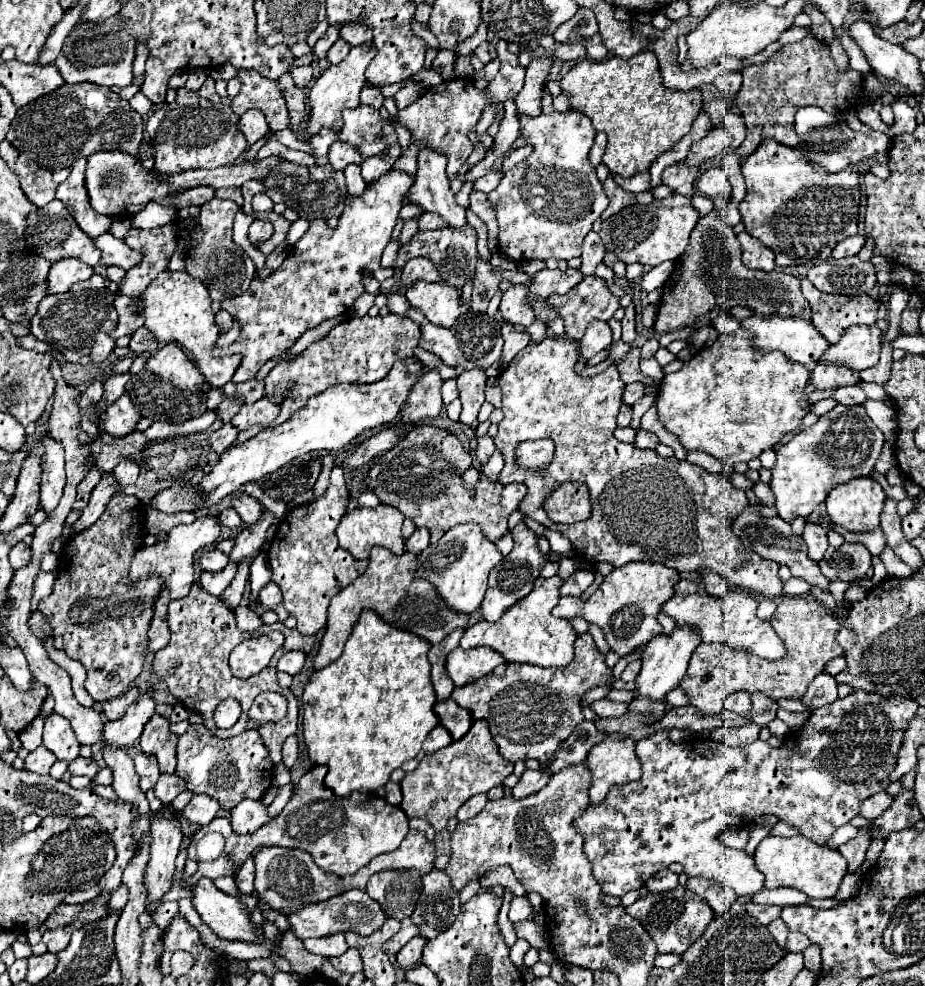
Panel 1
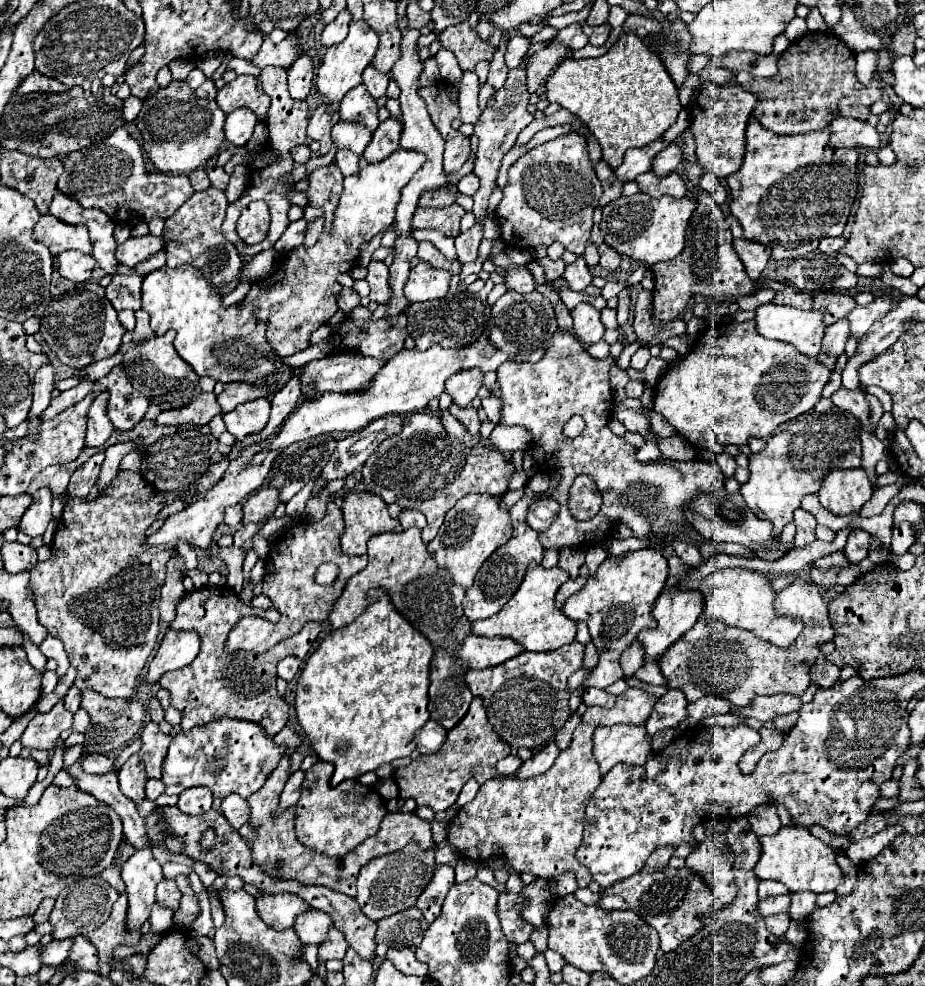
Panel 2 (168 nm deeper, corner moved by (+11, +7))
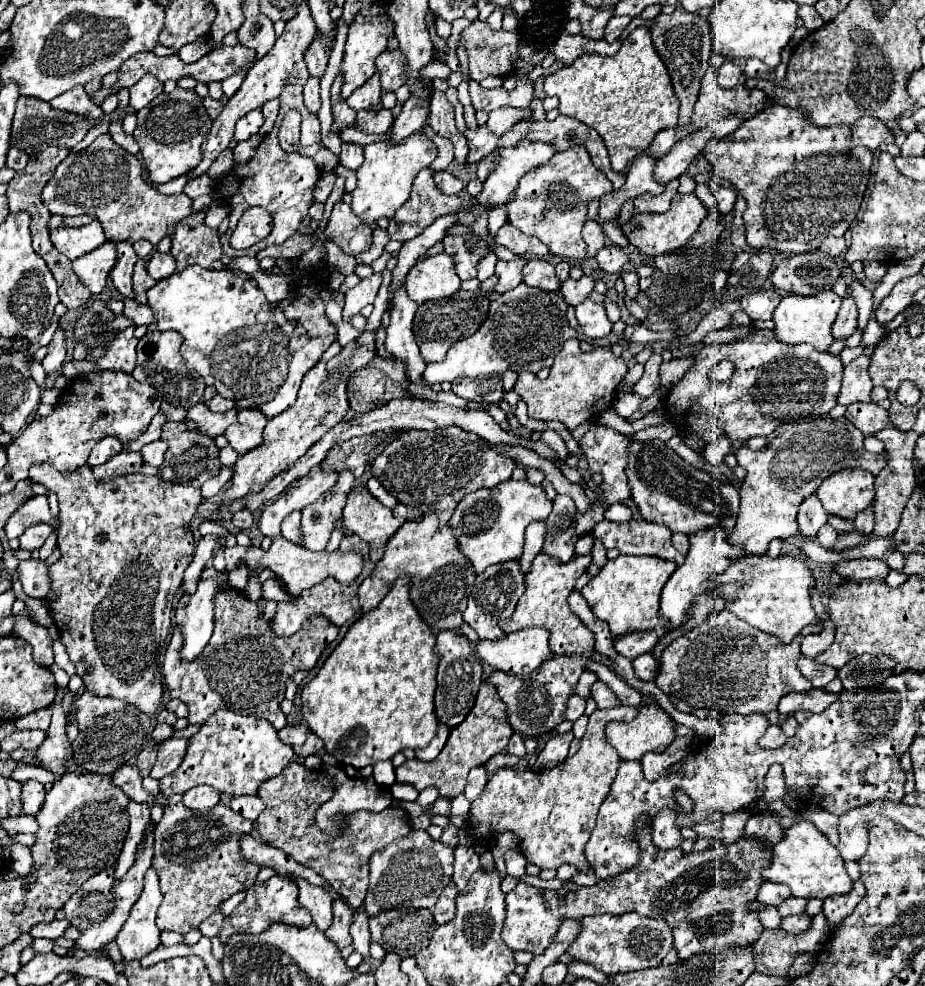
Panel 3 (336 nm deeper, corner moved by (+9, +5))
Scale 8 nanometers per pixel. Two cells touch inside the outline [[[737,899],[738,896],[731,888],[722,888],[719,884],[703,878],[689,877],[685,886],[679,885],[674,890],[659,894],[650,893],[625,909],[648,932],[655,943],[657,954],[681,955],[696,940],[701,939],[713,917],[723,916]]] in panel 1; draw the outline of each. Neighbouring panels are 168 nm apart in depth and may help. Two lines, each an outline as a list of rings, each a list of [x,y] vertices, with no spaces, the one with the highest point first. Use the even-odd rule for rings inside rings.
[[[689,877],[685,887],[691,893],[697,894],[706,904],[710,905],[713,917],[716,918],[723,916],[734,904],[734,901],[738,899],[738,896],[731,888],[722,888],[719,884],[703,878]]]
[[[677,886],[674,890],[650,893],[640,900],[636,900],[630,906],[626,906],[626,913],[640,922],[648,932],[657,948],[657,954],[681,955],[696,940],[701,939],[706,927],[713,919],[713,911],[710,905],[700,899],[697,894],[687,890],[685,886]]]

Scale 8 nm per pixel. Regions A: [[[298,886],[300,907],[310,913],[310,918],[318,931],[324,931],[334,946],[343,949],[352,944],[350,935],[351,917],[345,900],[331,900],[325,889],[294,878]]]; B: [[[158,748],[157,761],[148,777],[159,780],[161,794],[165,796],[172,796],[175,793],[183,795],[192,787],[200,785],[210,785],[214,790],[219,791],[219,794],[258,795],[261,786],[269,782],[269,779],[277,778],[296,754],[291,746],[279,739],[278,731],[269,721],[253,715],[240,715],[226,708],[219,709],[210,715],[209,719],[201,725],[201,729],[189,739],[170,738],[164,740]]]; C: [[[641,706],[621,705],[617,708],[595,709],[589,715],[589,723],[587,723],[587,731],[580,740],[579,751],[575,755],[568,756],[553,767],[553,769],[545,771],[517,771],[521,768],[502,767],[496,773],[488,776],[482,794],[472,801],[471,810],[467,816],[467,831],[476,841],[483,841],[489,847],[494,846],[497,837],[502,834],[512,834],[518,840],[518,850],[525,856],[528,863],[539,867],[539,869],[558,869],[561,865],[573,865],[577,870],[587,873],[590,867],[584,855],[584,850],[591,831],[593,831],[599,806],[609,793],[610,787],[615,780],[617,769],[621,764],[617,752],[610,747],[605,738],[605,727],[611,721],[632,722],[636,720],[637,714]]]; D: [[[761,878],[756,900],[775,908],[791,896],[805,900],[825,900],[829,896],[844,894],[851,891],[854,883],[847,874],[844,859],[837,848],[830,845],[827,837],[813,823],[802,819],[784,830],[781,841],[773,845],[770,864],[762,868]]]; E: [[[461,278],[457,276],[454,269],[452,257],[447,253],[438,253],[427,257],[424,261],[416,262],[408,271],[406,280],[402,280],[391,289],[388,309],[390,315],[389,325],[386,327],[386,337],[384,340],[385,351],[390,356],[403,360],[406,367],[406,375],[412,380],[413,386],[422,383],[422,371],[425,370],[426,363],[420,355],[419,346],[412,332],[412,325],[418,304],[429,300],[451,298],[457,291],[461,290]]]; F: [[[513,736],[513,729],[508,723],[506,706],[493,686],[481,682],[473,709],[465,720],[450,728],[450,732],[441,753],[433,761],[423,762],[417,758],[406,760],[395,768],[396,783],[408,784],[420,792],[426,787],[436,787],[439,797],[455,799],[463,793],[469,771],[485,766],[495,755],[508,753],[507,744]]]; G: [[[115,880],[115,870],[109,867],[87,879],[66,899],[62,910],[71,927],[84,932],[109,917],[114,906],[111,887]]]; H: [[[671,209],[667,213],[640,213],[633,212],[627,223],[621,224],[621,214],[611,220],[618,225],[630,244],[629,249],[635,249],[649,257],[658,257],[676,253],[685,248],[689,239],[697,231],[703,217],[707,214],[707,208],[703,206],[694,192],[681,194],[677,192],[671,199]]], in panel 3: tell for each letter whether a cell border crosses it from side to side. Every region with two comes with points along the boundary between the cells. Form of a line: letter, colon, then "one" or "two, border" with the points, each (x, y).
A: two, border (333, 900), (331, 904), (332, 919), (324, 932)
B: two, border (188, 739), (178, 766), (159, 780)
C: one
D: two, border (762, 881), (768, 880), (782, 883), (790, 890), (792, 895)
E: two, border (406, 280), (405, 288), (407, 295), (417, 304)
F: one
G: one
H: one

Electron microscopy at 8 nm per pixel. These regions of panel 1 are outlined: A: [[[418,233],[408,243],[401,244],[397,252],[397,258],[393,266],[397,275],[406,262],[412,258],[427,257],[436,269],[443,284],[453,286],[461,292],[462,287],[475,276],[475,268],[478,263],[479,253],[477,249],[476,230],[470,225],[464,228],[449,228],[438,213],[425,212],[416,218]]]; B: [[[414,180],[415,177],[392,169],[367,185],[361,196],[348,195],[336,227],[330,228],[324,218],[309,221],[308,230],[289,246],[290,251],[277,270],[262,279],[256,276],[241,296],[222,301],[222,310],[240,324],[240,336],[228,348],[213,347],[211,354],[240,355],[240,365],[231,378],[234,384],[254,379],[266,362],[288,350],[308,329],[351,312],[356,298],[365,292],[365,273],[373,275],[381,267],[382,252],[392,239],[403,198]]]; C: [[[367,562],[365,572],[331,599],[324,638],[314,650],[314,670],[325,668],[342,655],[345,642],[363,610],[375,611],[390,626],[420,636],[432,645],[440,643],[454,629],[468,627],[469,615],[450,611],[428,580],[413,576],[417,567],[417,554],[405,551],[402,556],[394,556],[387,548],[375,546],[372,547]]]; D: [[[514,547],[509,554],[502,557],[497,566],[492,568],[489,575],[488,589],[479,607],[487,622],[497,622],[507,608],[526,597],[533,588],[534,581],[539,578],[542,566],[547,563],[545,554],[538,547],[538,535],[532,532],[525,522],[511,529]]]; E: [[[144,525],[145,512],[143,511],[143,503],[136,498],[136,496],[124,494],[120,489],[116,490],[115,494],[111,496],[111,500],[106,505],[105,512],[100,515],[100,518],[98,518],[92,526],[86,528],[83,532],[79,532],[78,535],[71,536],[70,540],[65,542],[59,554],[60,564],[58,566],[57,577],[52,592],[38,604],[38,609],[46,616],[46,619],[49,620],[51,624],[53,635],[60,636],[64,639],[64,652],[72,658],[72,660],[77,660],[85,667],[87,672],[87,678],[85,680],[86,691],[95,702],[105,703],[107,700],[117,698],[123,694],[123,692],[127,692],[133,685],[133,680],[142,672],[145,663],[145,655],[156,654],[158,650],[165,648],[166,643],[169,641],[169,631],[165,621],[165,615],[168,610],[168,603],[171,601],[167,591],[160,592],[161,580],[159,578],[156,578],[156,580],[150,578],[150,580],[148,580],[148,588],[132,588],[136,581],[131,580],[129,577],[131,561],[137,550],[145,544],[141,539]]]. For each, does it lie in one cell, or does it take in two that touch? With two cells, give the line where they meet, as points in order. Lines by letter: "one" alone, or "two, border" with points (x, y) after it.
A: two, border (446, 225), (438, 229), (418, 231)
B: one
C: one
D: one
E: two, border (161, 592), (154, 601), (152, 616), (146, 630), (146, 653)

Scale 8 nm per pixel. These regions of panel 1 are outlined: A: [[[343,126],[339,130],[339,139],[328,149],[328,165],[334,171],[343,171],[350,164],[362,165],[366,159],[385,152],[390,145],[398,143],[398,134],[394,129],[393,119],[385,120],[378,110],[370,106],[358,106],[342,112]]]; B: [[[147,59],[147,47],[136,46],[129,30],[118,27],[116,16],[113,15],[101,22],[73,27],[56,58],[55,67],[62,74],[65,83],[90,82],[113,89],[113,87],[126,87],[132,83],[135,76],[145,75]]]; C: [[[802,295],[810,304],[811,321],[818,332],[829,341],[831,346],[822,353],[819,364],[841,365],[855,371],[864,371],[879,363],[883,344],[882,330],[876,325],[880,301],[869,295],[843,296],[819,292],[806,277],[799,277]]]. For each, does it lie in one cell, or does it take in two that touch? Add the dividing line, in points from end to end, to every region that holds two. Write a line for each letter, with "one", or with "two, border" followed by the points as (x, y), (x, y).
A: two, border (339, 139), (349, 143), (364, 161)
B: two, border (136, 46), (132, 60), (132, 74), (134, 76)
C: two, border (875, 323), (852, 324), (831, 345)

